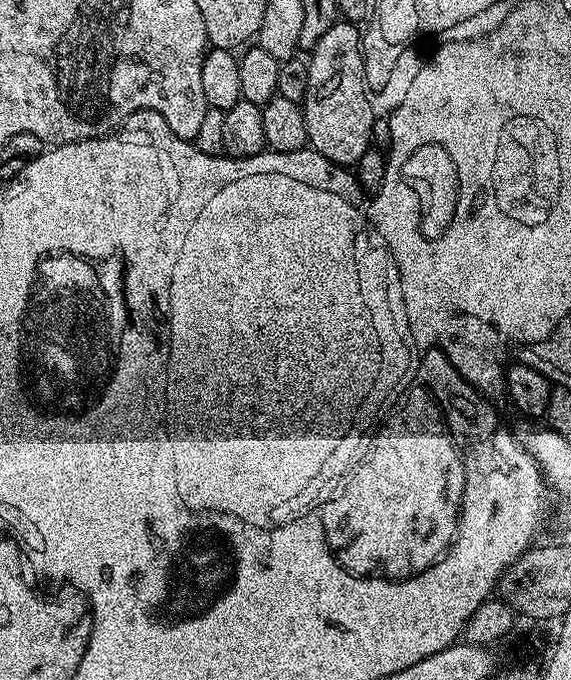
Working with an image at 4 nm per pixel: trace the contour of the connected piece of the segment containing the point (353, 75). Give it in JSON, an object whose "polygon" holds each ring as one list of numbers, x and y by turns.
{"polygon":[[337,22,318,38,318,42,310,50,312,57,307,57,308,85,302,101,306,118,306,134,311,151,322,154,330,162,354,166,362,154,373,143,372,140,372,104,368,101,369,89,364,83,364,50,360,32,355,23]]}

